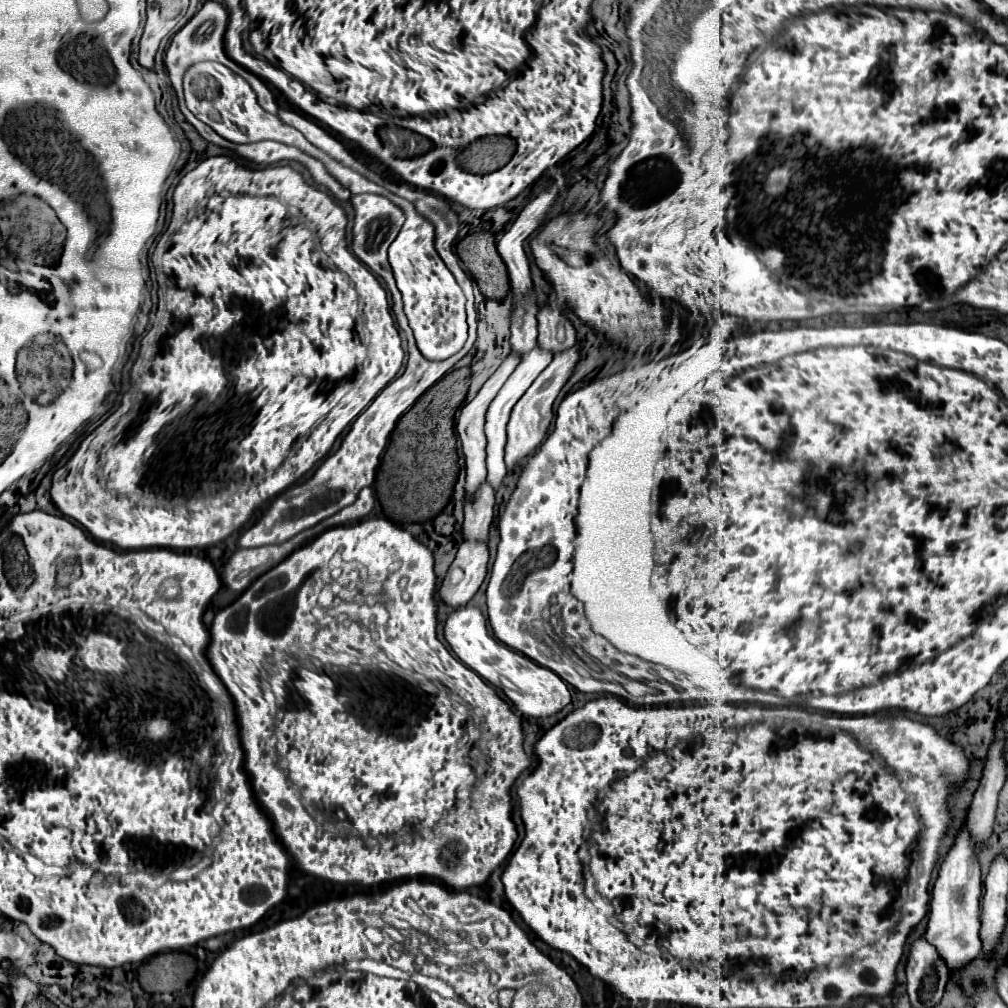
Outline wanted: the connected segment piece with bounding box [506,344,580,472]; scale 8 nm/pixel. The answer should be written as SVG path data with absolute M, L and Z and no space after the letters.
M572 346L570 350L562 350L558 354L554 354L552 362L546 366L546 370L542 370L542 374L538 374L538 378L532 382L532 386L526 390L526 394L520 398L520 402L514 406L510 422L508 422L508 444L506 444L506 466L508 472L514 468L514 464L518 460L522 460L524 456L532 454L542 440L546 438L546 432L552 424L552 404L556 400L556 396L560 394L562 386L566 384L566 380L570 378L576 362L580 360L580 346Z

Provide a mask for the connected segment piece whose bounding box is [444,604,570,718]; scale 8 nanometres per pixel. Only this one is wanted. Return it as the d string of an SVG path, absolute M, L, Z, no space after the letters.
M466 604L462 608L456 608L446 620L444 638L452 646L458 660L464 662L468 668L472 668L486 682L500 688L512 700L518 712L534 718L544 718L560 712L570 702L566 682L560 680L556 674L552 674L552 670L534 664L530 658L506 648L488 634L486 618L478 606Z

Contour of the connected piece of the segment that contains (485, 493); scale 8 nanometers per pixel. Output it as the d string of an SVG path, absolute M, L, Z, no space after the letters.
M482 482L480 488L474 492L474 498L466 502L462 526L464 538L488 538L488 528L494 518L494 494L496 490L488 482Z

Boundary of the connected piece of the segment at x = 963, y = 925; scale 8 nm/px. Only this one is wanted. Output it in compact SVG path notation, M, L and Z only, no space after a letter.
M964 822L954 836L952 848L946 852L946 856L940 864L938 878L932 888L930 918L928 918L928 930L926 930L926 940L938 948L938 952L946 960L946 966L950 972L956 972L958 968L966 966L982 950L982 942L978 938L980 896L982 896L980 862L978 862L974 842L970 842L970 834L968 834L966 822Z

